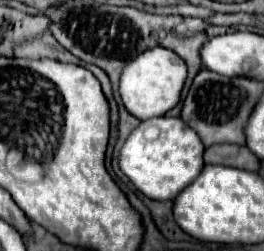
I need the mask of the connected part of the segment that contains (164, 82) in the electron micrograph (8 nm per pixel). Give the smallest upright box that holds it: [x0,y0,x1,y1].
[120,46,186,120]

